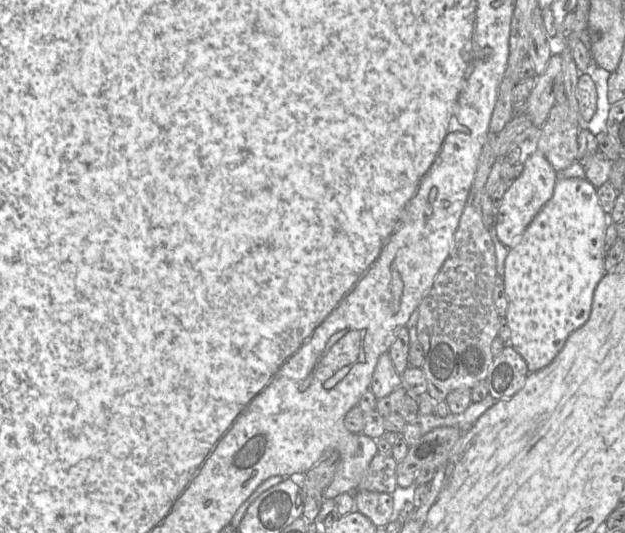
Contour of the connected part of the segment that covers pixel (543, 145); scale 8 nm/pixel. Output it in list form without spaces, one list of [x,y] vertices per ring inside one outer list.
[[[555,103],[540,128],[537,149],[544,154],[556,172],[568,168],[576,161],[578,133],[576,112],[570,109],[568,103]]]

